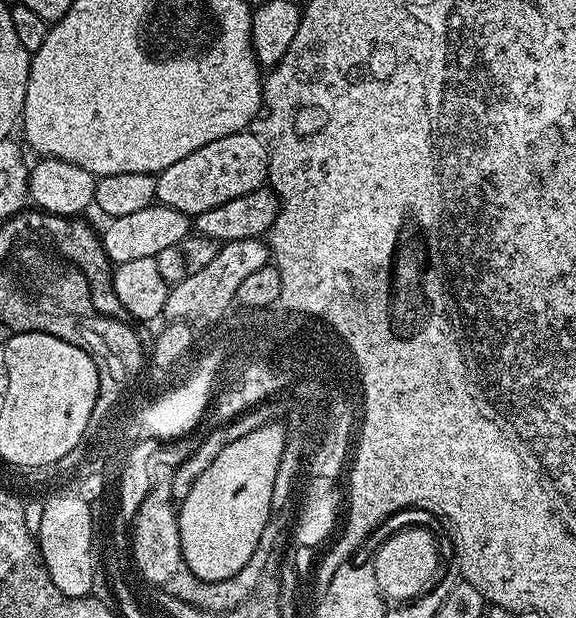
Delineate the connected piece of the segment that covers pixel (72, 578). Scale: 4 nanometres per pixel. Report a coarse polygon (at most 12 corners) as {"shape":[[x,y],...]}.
{"shape":[[59,491],[43,501],[37,540],[67,597],[97,584],[91,508]]}

